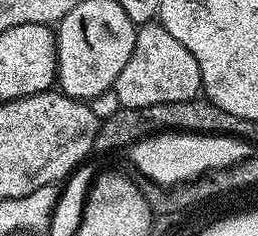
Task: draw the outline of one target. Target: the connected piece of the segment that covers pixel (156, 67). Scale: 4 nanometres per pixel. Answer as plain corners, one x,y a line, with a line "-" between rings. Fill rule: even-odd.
154,20
137,26
135,36
135,48
131,48
131,60
127,60
127,65
123,67
123,72
115,80
111,94
117,97
116,105
127,108
147,108
151,104
171,104
179,100
191,100
202,93
201,73
199,64
195,64
195,56
167,32
167,28
161,25
160,21

